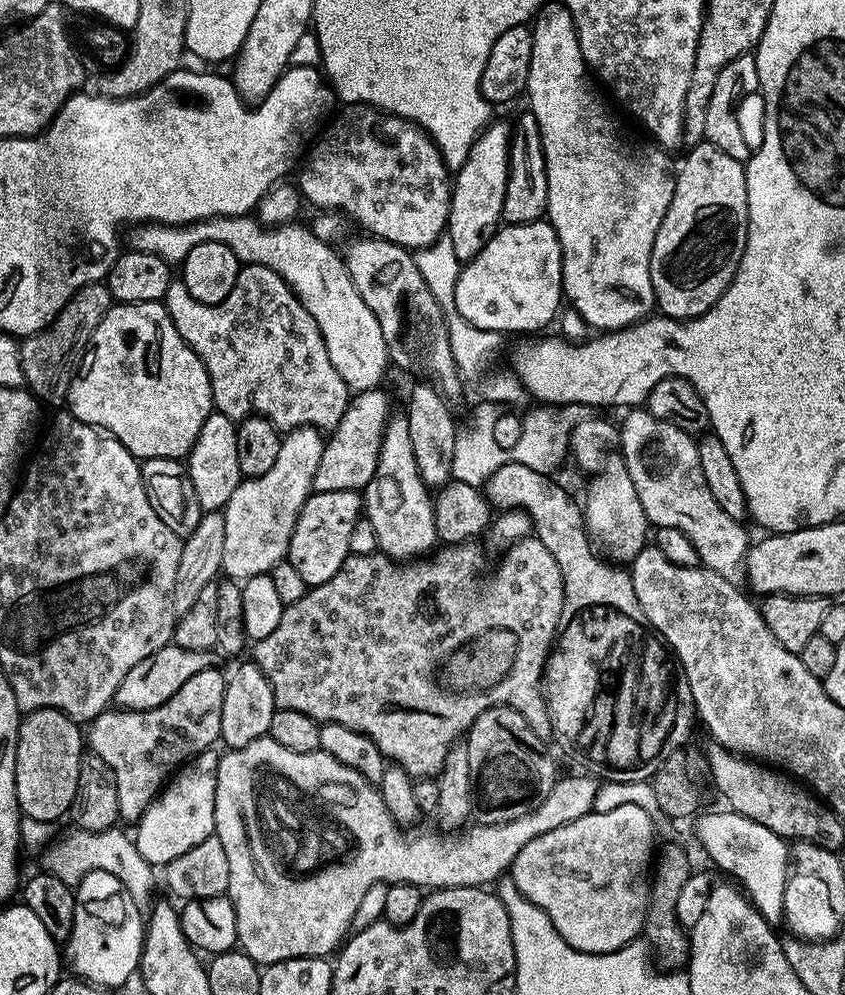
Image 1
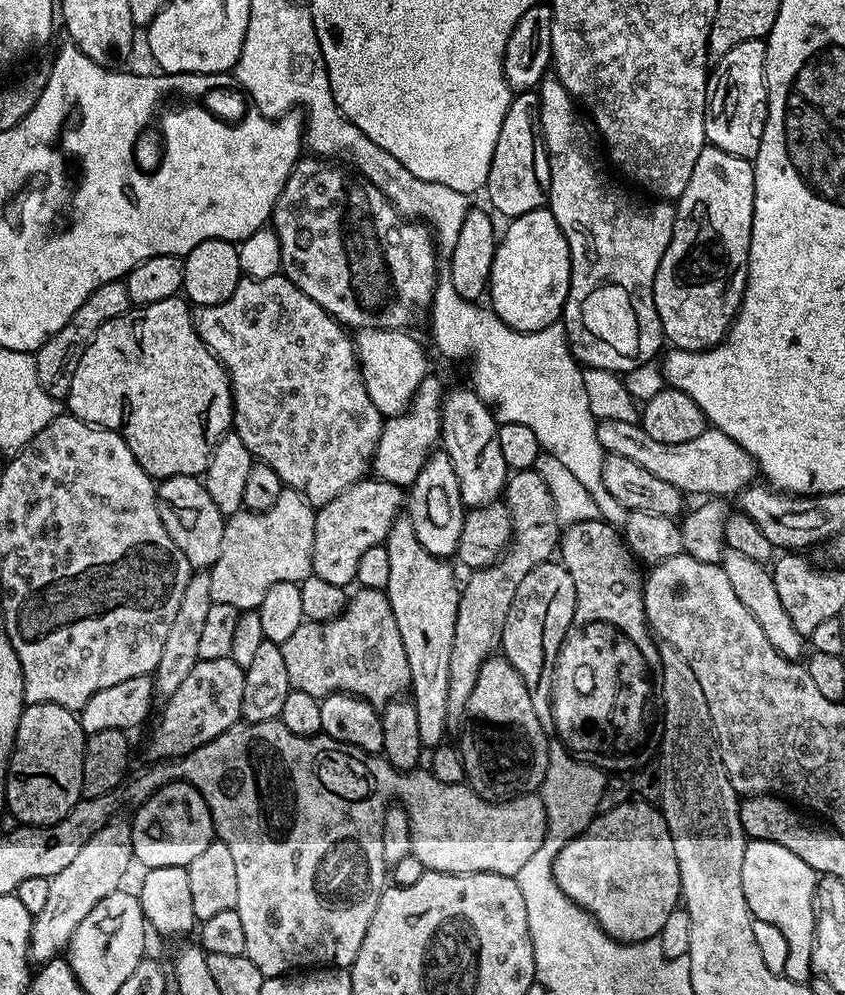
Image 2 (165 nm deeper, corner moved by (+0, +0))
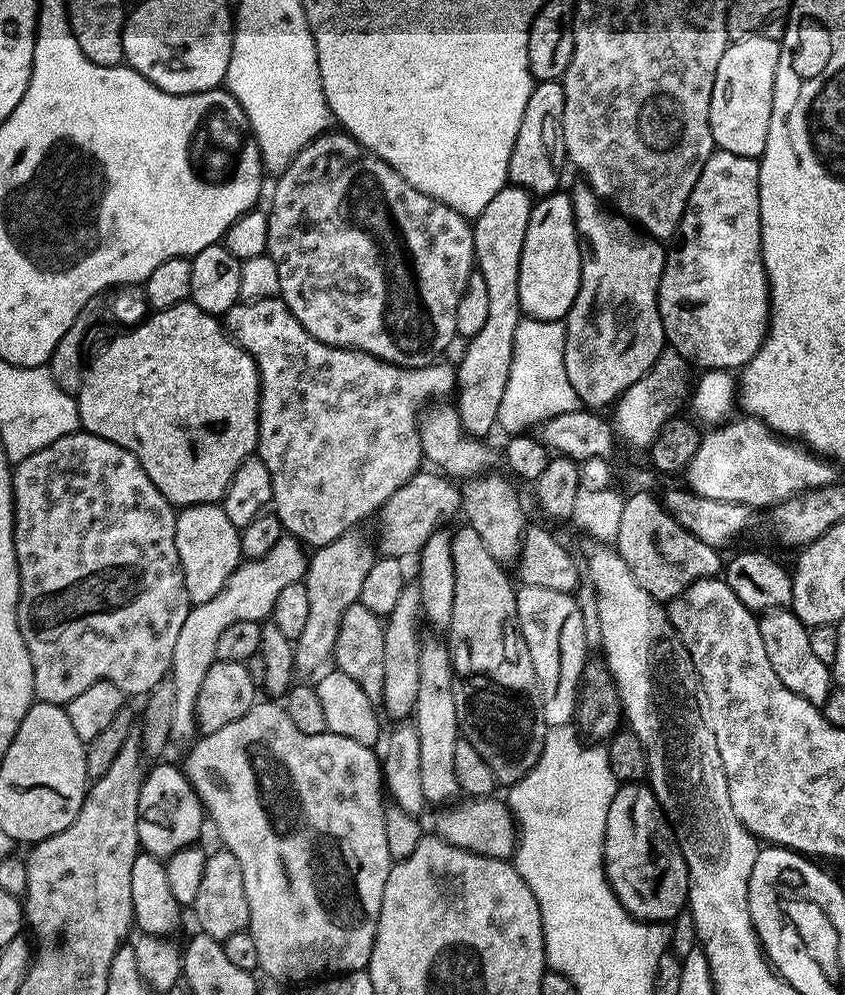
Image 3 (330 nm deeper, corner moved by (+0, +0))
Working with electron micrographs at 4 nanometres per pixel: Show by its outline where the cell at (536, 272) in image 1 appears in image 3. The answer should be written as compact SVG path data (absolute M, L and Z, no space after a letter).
M557 190L533 203L522 258L518 266L518 302L521 313L533 320L563 321L580 289L580 236L576 232L572 197Z

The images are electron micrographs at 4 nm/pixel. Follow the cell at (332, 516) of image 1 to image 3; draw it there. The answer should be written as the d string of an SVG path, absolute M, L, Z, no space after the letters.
M421 470L384 503L378 513L380 519L380 548L384 556L415 557L420 547L438 531L447 520L462 512L462 488L455 479L439 471Z

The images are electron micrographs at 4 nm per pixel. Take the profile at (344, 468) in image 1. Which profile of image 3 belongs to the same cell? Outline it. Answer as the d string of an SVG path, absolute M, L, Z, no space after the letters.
M506 186L490 198L486 210L475 217L472 224L474 250L478 271L490 290L490 310L482 330L467 341L464 357L456 368L456 382L461 389L476 388L476 396L464 396L458 403L460 422L464 431L477 437L487 437L491 428L497 427L498 410L510 378L511 356L514 354L514 334L522 319L518 302L518 266L522 258L522 242L526 238L526 226L534 203L533 193L524 188Z

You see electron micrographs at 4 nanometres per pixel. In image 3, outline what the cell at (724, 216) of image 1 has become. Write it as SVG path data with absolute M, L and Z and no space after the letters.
M719 150L713 151L712 157L702 166L702 174L698 174L698 182L694 182L694 190L690 190L690 198L686 202L686 210L680 219L678 241L680 245L667 253L664 262L664 272L660 276L660 317L664 327L664 339L670 345L671 351L678 353L689 365L700 367L700 370L739 370L747 366L750 358L758 354L762 342L768 333L768 275L762 262L760 249L760 161L751 156L739 156Z

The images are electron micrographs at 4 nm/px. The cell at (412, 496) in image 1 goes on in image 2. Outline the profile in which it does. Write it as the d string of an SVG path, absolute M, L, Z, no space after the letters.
M397 518L388 532L386 547L390 554L388 601L402 634L406 662L410 666L410 699L418 710L418 738L425 749L445 743L448 727L448 691L450 690L450 646L454 642L454 622L458 618L460 588L447 559L432 556L418 542L412 521Z

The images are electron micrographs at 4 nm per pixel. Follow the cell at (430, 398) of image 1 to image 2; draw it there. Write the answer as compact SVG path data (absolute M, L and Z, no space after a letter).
M442 450L433 451L426 466L422 466L422 474L414 478L406 500L406 516L412 521L418 542L422 542L432 556L455 557L458 540L462 538L465 511L462 490L458 490L458 474L454 474L454 462L450 462Z

